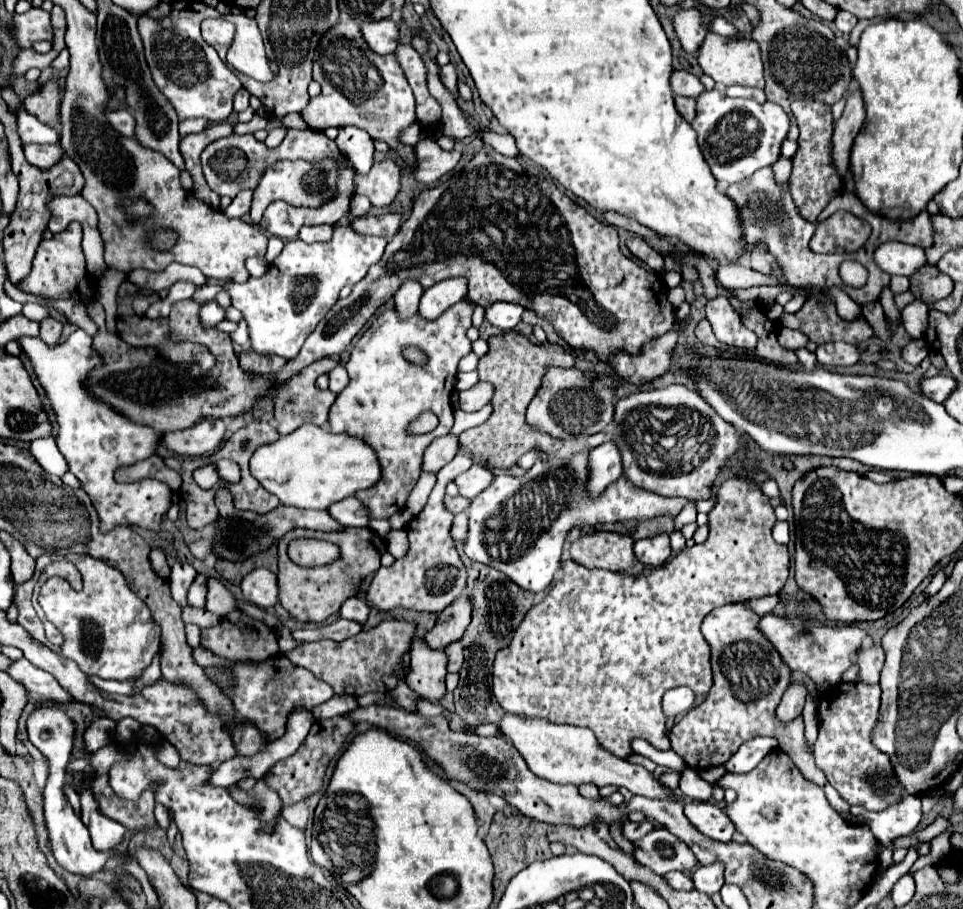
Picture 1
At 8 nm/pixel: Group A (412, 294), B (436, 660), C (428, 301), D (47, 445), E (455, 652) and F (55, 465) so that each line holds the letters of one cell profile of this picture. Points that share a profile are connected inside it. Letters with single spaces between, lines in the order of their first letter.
A
B
C
D F
E

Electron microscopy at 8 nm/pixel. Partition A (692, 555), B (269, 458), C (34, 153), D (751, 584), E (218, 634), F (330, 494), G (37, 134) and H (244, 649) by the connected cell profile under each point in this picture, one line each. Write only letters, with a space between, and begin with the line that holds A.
A D
B F
C
E H
G

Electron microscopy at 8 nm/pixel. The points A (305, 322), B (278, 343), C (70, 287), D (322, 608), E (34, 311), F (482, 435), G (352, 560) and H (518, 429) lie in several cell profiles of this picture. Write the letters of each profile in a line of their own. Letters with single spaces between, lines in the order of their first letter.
A B
C
D G
E
F H

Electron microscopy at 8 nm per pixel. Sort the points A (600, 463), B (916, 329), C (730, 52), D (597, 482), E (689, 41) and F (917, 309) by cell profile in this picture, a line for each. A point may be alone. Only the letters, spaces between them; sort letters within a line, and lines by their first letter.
A D
B F
C
E

